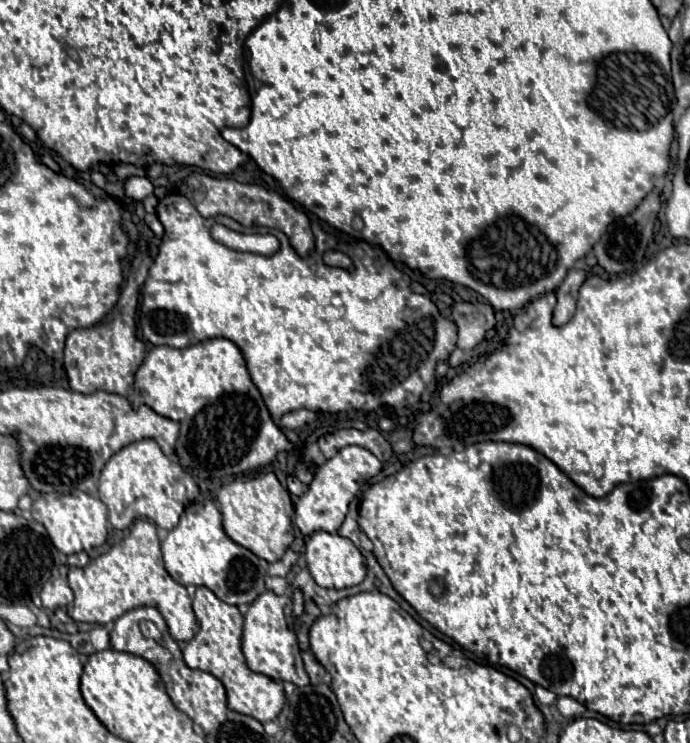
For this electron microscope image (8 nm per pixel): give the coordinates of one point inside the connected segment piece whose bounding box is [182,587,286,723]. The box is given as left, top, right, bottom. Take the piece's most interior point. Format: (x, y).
(216, 649)

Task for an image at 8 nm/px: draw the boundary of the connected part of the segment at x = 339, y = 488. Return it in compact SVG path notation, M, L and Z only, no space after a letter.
M348 445L340 449L330 461L326 461L316 471L314 481L310 483L308 491L298 497L296 525L302 531L302 535L312 535L314 531L336 533L340 525L344 523L350 501L356 497L356 493L368 479L380 473L380 469L382 469L382 463L368 449L358 447L358 445Z

